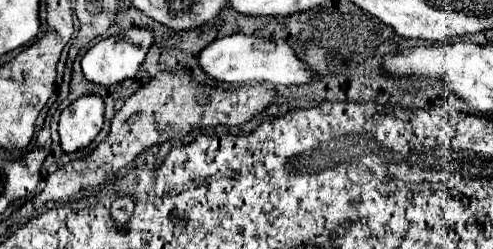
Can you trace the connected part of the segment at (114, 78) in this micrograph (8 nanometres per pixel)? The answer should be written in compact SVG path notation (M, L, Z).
M132 28L126 32L120 32L118 36L100 40L96 46L92 46L84 58L82 58L82 74L88 82L98 86L116 86L128 78L134 78L138 68L144 62L144 56L152 44L152 32L146 28Z

